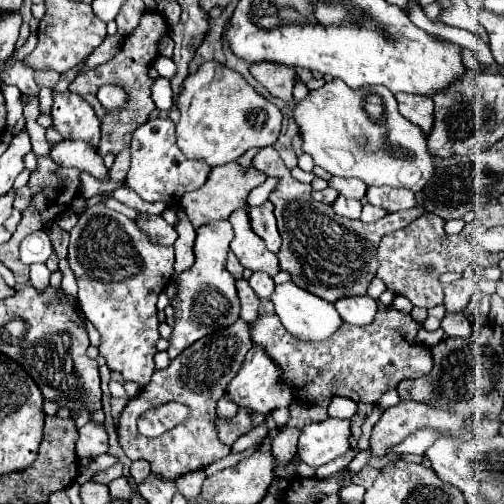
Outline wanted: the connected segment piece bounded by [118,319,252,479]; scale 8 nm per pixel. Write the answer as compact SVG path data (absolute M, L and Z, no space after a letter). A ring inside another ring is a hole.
M238 319L236 323L224 329L218 329L202 337L188 349L184 349L176 359L170 361L166 369L158 369L152 375L150 383L144 389L140 389L136 397L128 401L126 409L120 415L118 439L120 439L120 447L124 449L126 457L132 461L144 459L150 463L150 469L154 473L162 473L164 477L174 477L174 479L178 479L184 473L204 469L212 461L226 457L230 453L230 447L218 439L218 433L214 427L214 409L220 397L224 395L226 385L234 377L234 373L238 373L242 365L242 357L246 357L250 347L252 347L250 325ZM168 401L182 403L190 409L186 421L182 421L180 425L176 425L174 429L170 429L158 439L148 439L140 435L136 429L138 417L150 407L156 407Z

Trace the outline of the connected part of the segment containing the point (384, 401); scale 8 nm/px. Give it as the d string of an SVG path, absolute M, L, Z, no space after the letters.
M390 389L390 393L384 393L384 395L376 401L376 407L382 409L382 411L386 411L386 409L390 409L392 405L398 405L398 403L400 403L400 397L398 397L396 389Z

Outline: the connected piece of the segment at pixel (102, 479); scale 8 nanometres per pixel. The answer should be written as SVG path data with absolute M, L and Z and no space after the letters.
M118 461L118 463L114 463L112 467L108 467L108 469L100 471L100 473L94 477L94 481L96 481L96 483L104 483L104 485L108 485L110 481L114 481L114 479L122 477L122 467L124 467L124 465Z

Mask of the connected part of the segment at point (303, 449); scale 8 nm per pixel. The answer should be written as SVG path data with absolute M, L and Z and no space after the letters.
M332 419L310 423L300 429L298 437L298 459L310 467L320 467L350 447L350 421Z

